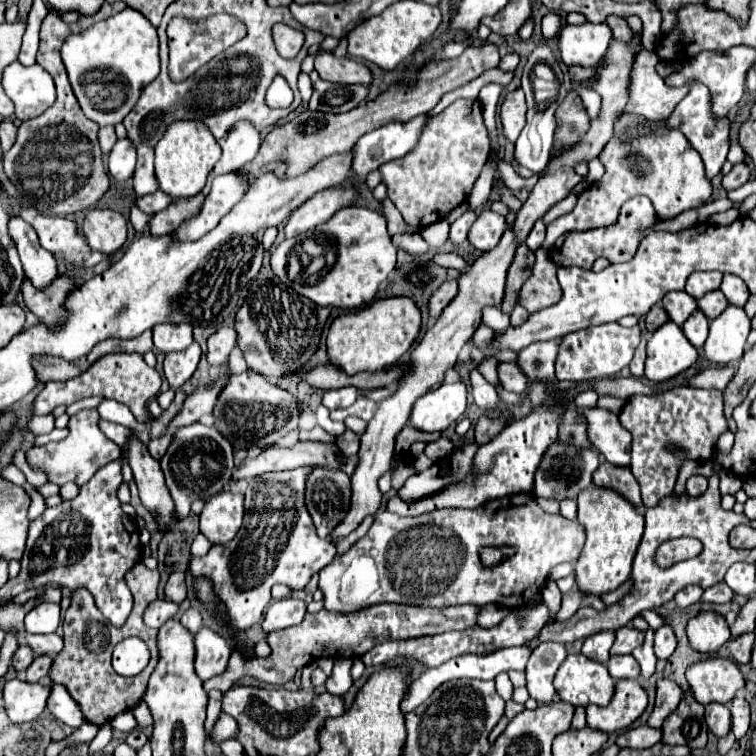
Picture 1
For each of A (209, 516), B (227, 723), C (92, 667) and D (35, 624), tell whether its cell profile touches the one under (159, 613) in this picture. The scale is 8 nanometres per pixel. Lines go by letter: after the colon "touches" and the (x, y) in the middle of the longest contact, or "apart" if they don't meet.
A: apart
B: apart
C: touches (144, 619)
D: apart

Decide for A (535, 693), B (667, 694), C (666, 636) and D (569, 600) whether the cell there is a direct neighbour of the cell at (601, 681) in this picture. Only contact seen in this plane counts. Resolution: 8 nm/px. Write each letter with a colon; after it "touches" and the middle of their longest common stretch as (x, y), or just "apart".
A: touches (554, 675)
B: apart
C: apart
D: apart

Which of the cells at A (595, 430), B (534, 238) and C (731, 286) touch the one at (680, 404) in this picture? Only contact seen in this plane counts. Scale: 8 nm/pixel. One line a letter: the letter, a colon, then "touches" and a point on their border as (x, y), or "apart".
A: touches (631, 438)
B: apart
C: apart

